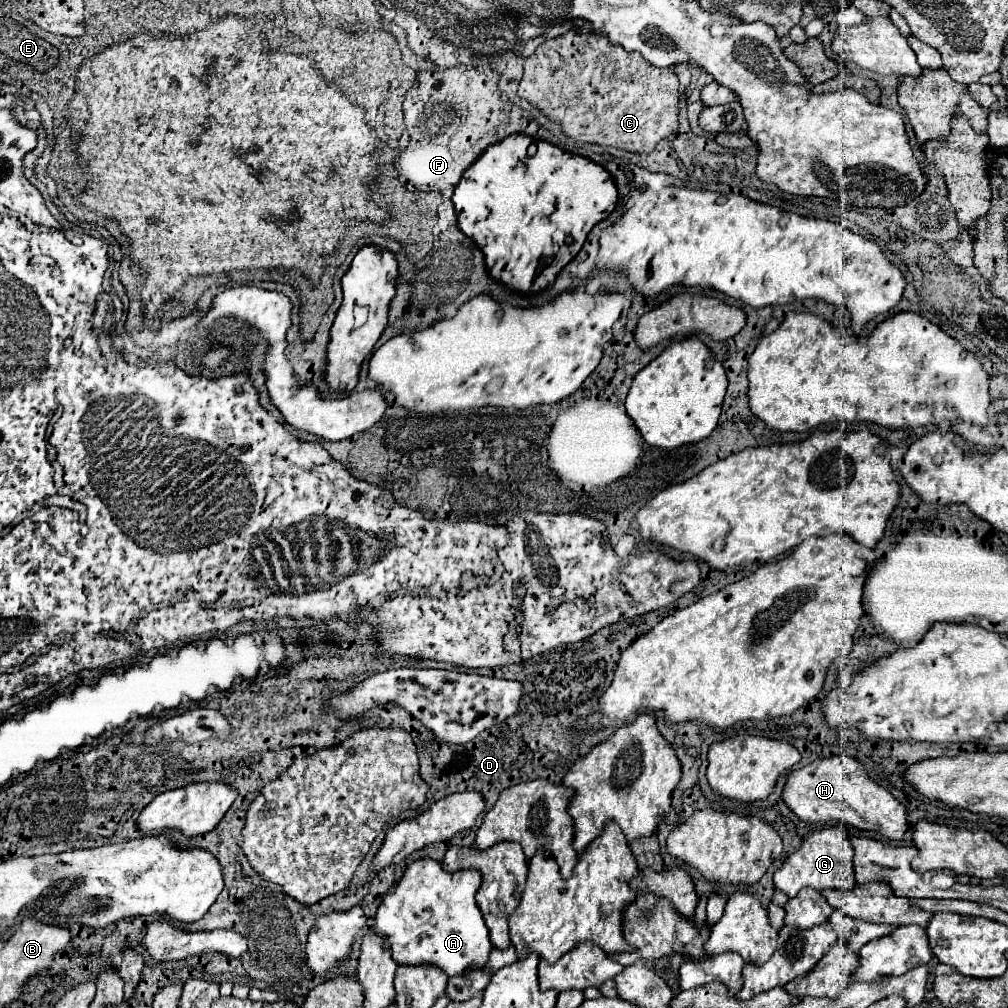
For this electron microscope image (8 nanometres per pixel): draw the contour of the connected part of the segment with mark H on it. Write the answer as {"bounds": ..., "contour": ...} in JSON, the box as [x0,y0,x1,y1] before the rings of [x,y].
{"bounds":[783,753,907,841],"contour":[[[845,753],[815,759],[813,763],[791,771],[785,777],[783,799],[791,811],[807,823],[845,823],[891,841],[901,841],[907,831],[905,807],[887,789],[869,779],[861,761]]]}

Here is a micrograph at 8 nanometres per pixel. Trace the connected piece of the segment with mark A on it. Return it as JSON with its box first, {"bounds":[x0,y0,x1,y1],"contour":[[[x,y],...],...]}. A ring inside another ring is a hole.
{"bounds":[373,857,491,977],"contour":[[[431,857],[413,861],[401,881],[381,897],[373,929],[387,939],[385,947],[391,949],[393,959],[401,965],[437,965],[449,977],[461,975],[469,967],[483,967],[491,941],[485,919],[475,903],[479,887],[481,875],[473,867],[449,873],[441,861]]]}

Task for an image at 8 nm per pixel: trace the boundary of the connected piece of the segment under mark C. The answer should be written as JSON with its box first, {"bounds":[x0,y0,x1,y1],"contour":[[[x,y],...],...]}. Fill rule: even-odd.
{"bounds":[519,29,679,153],"contour":[[[577,29],[543,41],[535,53],[525,59],[525,73],[519,83],[519,97],[537,105],[549,119],[559,121],[571,139],[633,153],[651,153],[661,139],[677,131],[677,91],[679,79],[673,69],[653,67],[639,53],[629,53],[621,45],[613,45],[607,35],[581,33]]]}

